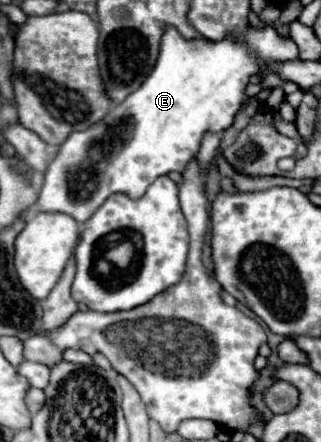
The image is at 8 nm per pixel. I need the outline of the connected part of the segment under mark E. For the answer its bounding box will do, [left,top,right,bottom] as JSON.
[35,26,297,222]

